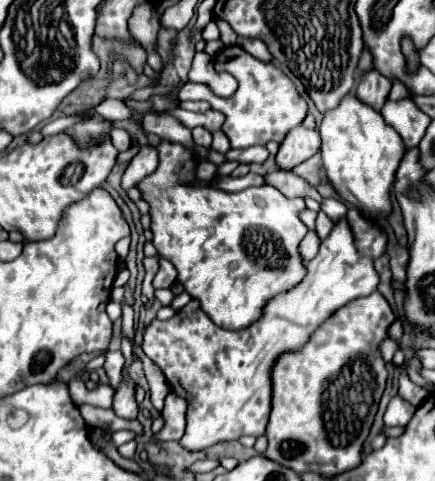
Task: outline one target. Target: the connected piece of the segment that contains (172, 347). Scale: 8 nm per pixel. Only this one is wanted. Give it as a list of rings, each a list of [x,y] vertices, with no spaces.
[[[343,216],[341,220],[335,222],[331,234],[321,242],[319,254],[309,262],[309,272],[305,280],[293,290],[289,290],[287,294],[273,298],[263,310],[263,318],[251,324],[249,328],[231,332],[215,326],[209,320],[209,316],[201,310],[197,300],[191,300],[171,320],[161,322],[155,318],[145,330],[143,352],[161,368],[171,390],[177,396],[183,396],[187,400],[187,428],[179,444],[185,450],[195,452],[195,450],[207,450],[217,442],[239,440],[241,436],[255,436],[255,438],[263,436],[271,412],[269,368],[273,366],[273,360],[285,350],[301,348],[301,344],[309,340],[313,330],[317,330],[321,322],[325,322],[337,308],[345,306],[347,302],[359,296],[369,296],[371,292],[377,290],[377,284],[379,284],[379,276],[373,268],[373,258],[359,252],[355,244],[355,234],[347,218]]]

